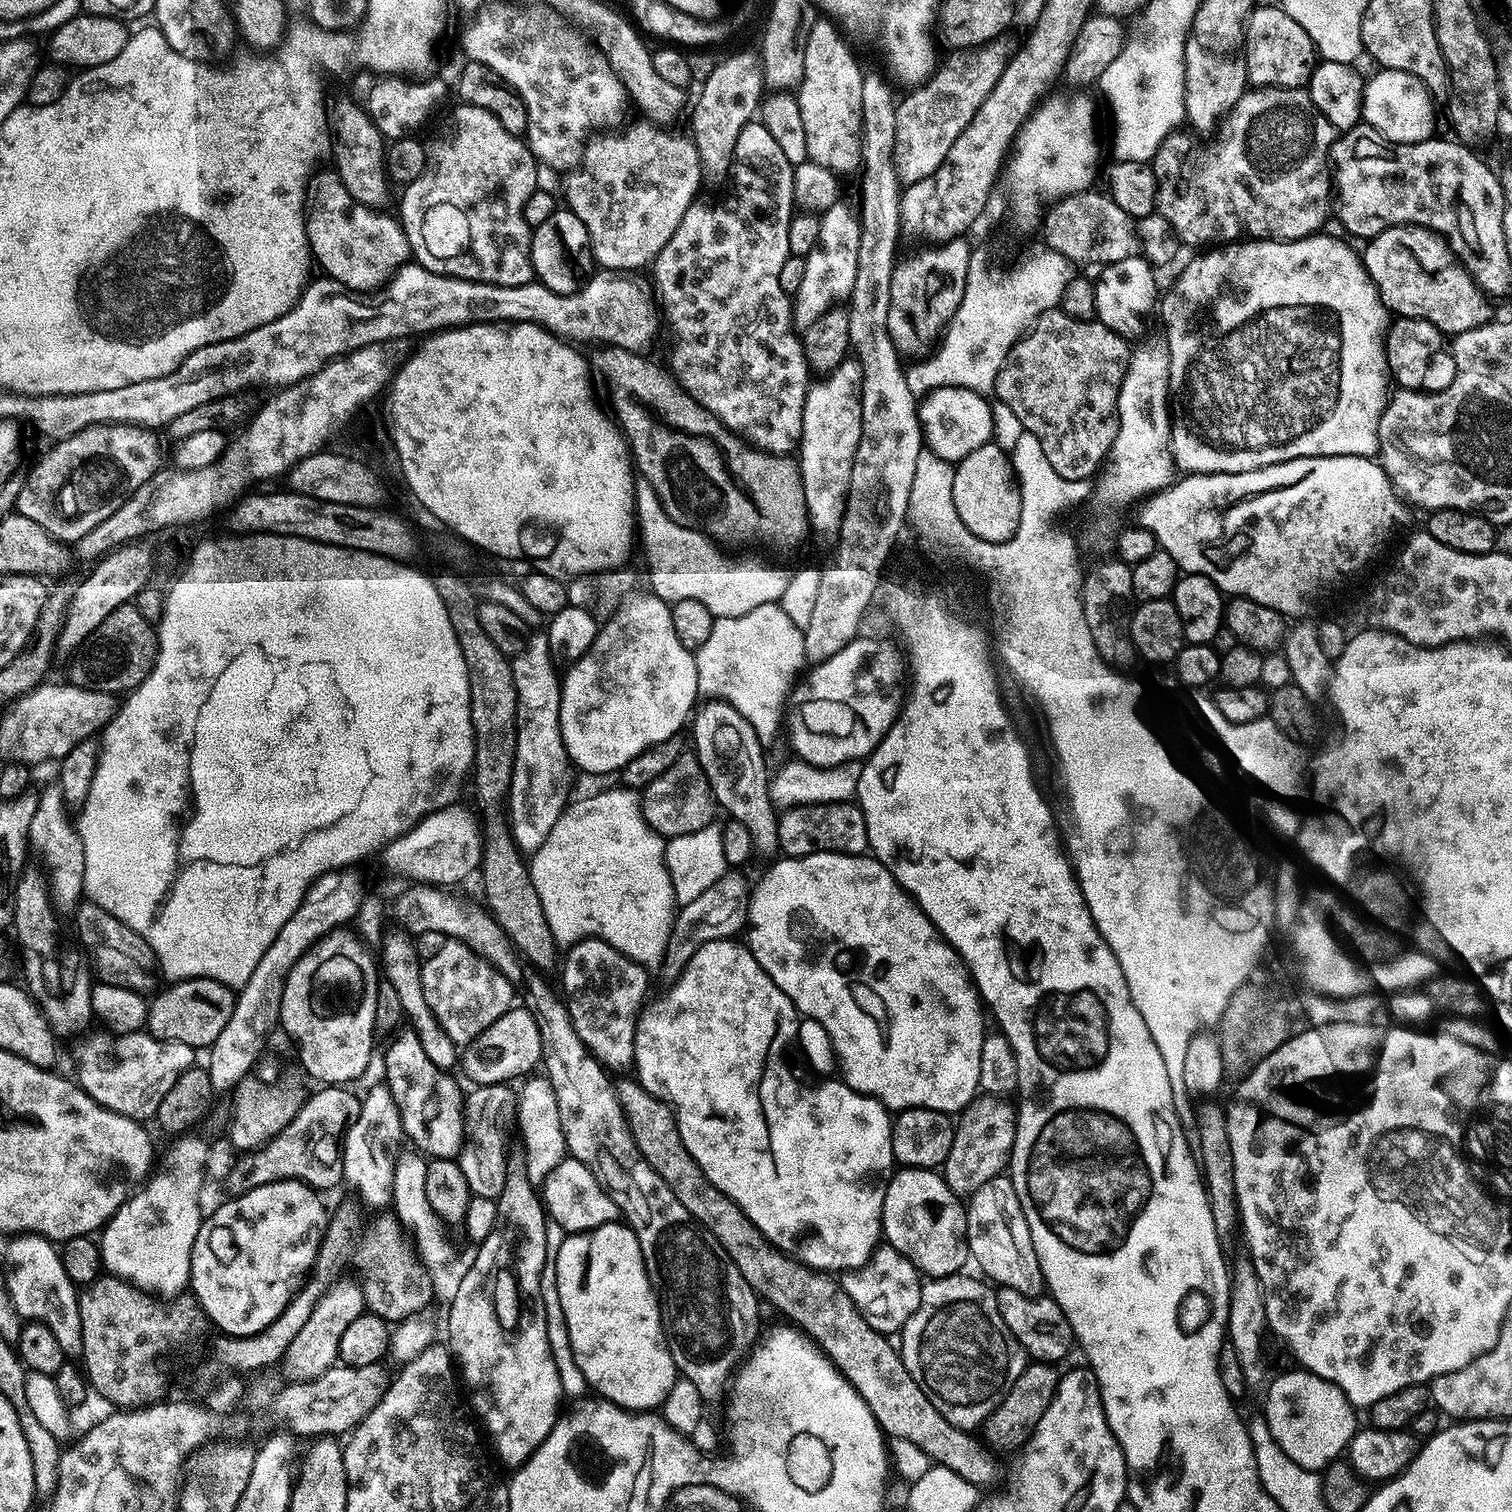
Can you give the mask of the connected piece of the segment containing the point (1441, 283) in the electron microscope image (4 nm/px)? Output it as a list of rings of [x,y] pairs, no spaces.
[[[1414,224],[1382,230],[1362,251],[1364,268],[1389,313],[1413,322],[1432,324],[1442,334],[1455,334],[1487,324],[1493,319],[1489,297],[1480,291],[1437,233]]]

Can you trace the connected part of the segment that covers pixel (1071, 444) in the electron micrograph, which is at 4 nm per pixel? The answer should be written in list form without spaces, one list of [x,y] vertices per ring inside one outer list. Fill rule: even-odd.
[[[1048,311],[1033,321],[1012,348],[997,376],[994,396],[1016,415],[1023,431],[1032,432],[1041,440],[1052,467],[1062,478],[1072,481],[1093,479],[1102,462],[1111,455],[1117,438],[1116,403],[1129,355],[1129,341],[1099,320],[1075,320],[1065,312]]]

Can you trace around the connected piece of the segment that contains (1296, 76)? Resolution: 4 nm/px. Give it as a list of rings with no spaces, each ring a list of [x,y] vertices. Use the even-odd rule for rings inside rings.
[[[1257,6],[1248,15],[1248,23],[1244,25],[1244,57],[1246,58],[1246,70],[1248,71],[1249,85],[1257,89],[1264,88],[1299,88],[1307,85],[1312,71],[1316,69],[1318,57],[1316,48],[1312,44],[1310,34],[1290,18],[1290,14],[1284,12],[1283,7],[1263,8]]]

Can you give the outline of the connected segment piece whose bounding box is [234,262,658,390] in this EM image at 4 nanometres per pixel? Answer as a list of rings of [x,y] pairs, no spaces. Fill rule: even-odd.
[[[415,262],[403,264],[383,288],[371,294],[336,296],[336,281],[313,279],[285,316],[242,334],[244,342],[234,346],[234,350],[252,352],[258,362],[258,370],[266,376],[266,380],[262,378],[258,382],[250,382],[250,390],[279,390],[289,384],[297,384],[302,378],[317,372],[323,364],[374,342],[403,341],[404,336],[420,338],[425,334],[463,328],[469,324],[538,324],[561,338],[577,336],[580,340],[598,340],[594,342],[643,353],[644,347],[656,336],[656,320],[658,324],[658,308],[649,289],[632,280],[636,278],[600,275],[604,276],[593,275],[569,296],[559,296],[539,282],[498,286],[443,276]]]

